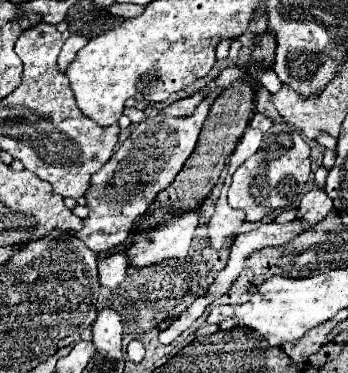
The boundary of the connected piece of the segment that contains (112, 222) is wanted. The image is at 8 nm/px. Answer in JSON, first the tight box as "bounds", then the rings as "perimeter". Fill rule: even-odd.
{"bounds":[72,66,242,252],"perimeter":[[[238,66],[224,68],[218,78],[208,82],[206,88],[210,88],[210,96],[198,104],[194,116],[190,118],[168,118],[164,114],[158,114],[154,118],[142,120],[128,136],[128,140],[106,162],[106,166],[92,174],[88,192],[84,196],[90,214],[84,218],[82,230],[72,234],[84,240],[84,244],[94,252],[106,252],[116,244],[122,244],[130,236],[136,218],[140,218],[156,200],[156,196],[174,182],[188,156],[194,152],[202,122],[206,120],[210,108],[210,100],[214,100],[220,90],[238,80],[238,76],[242,76],[242,70]]]}

